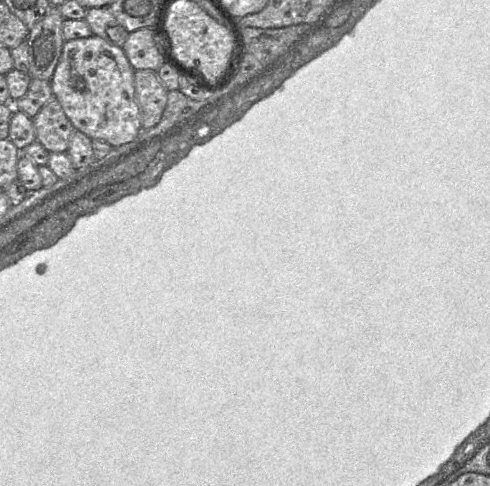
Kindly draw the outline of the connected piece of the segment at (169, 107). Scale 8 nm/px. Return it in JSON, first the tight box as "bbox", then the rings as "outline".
{"bbox":[132,89,209,145],"outline":[[[179,89],[168,91],[167,104],[158,123],[149,129],[140,129],[137,136],[132,140],[137,145],[141,141],[159,134],[164,129],[173,125],[176,121],[187,117],[195,112],[209,100],[194,100],[184,95]]]}

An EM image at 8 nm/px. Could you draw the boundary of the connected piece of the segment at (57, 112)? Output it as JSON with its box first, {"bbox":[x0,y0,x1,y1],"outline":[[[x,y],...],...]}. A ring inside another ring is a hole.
{"bbox":[32,97,75,153],"outline":[[[52,97],[32,120],[36,141],[49,153],[67,152],[75,128],[55,97]]]}

